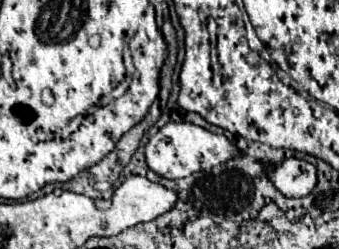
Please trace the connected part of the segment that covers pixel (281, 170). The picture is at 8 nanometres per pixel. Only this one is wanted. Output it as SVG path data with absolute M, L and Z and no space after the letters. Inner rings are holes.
M288 158L280 164L264 164L264 174L270 178L270 182L286 196L286 198L304 198L310 194L318 182L316 176L316 166L298 160L298 158Z

